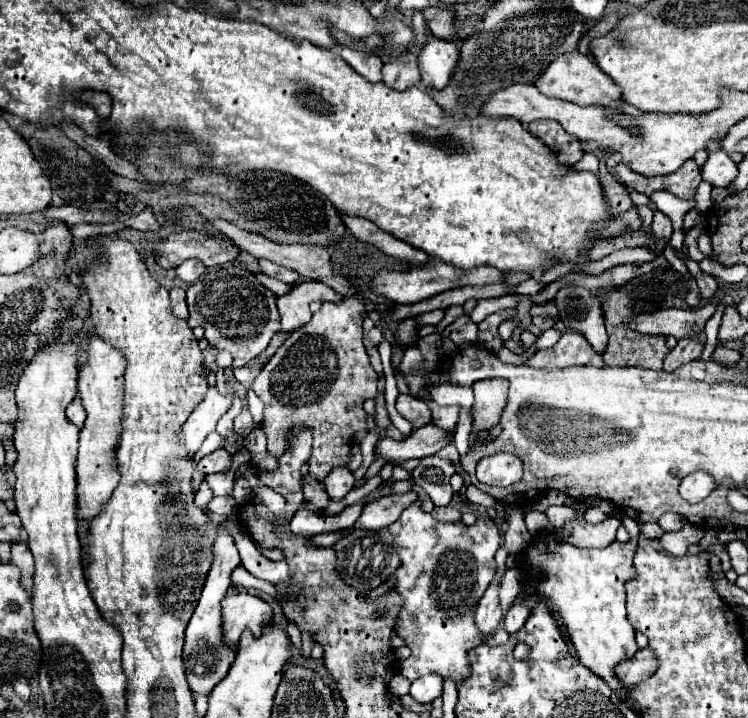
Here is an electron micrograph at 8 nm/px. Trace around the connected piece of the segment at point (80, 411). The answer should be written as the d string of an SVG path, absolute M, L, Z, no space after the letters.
M72 402L72 404L68 406L68 410L66 410L66 418L68 418L72 424L76 424L78 428L82 428L82 426L84 426L84 420L86 420L86 410L84 410L84 406L82 406L80 402Z

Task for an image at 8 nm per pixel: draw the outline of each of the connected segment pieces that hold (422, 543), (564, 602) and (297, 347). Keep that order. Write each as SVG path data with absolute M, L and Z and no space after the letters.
M420 500L410 504L400 520L388 528L396 540L400 568L392 574L396 590L404 598L396 634L408 642L412 656L402 662L400 674L414 680L426 674L452 678L456 684L470 674L468 652L482 644L482 632L474 626L474 602L486 592L496 574L494 554L500 546L496 522L478 516L476 524L436 522L422 512Z
M616 513L622 525L632 534L630 542L612 542L608 548L574 548L570 544L560 544L552 534L538 536L534 544L528 548L526 566L532 572L540 572L546 576L538 582L536 590L526 590L528 598L542 596L546 604L556 606L556 616L566 622L566 630L570 640L578 652L578 660L584 662L594 674L604 678L610 688L622 692L622 700L628 700L628 688L624 688L614 668L618 662L632 658L638 652L638 644L634 640L634 628L626 618L626 582L634 578L632 556L638 546L638 524L624 514Z
M344 296L340 302L324 302L308 324L290 334L254 380L254 392L266 406L262 428L268 436L268 454L280 458L294 426L310 426L313 448L308 464L316 480L324 480L336 466L348 466L354 434L368 428L362 404L376 396L378 374L362 344L364 314L364 296Z

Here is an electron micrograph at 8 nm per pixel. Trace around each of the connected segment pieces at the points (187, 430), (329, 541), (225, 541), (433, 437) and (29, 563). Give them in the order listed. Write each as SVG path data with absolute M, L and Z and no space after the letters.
M208 388L204 400L194 408L186 424L182 426L180 440L194 454L210 432L214 432L218 418L232 406L230 394L220 394L218 388Z
M342 530L342 532L334 532L334 534L312 536L312 538L310 538L310 542L314 542L316 546L334 546L334 542L336 542L338 538L342 538L342 536L346 536L346 534L344 534L344 530Z
M220 526L218 530L218 538L216 544L212 548L214 552L214 562L212 562L212 570L208 572L200 602L186 626L186 634L184 634L184 650L182 650L182 658L184 658L184 670L186 670L186 680L188 686L192 690L192 694L204 694L210 696L210 690L214 690L214 686L226 678L232 662L236 660L236 650L230 650L230 646L222 646L222 612L220 612L220 602L224 600L228 588L232 586L232 572L236 566L240 566L240 554L232 542L232 536L228 534L226 526Z
M426 424L402 442L382 438L376 444L376 454L380 458L386 458L388 462L402 462L402 460L410 460L410 458L432 456L450 442L452 442L452 438L448 438L446 430L442 430L434 424Z
M26 544L12 546L12 562L22 570L22 586L26 594L32 598L32 576L34 576L34 560Z

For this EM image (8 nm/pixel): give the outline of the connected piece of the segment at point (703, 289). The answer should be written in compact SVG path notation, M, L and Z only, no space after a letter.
M690 258L684 259L684 263L687 266L690 274L692 274L692 276L695 278L702 298L711 300L716 291L719 289L715 278L703 272L699 267L699 264Z

